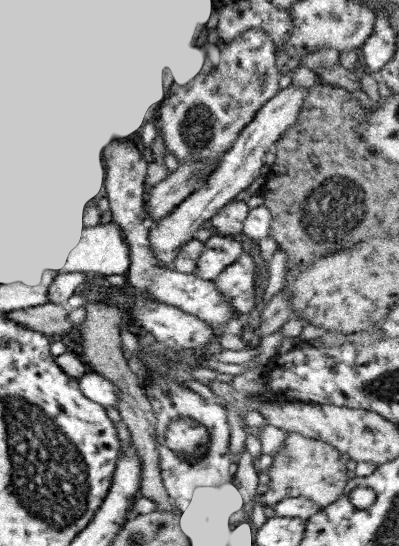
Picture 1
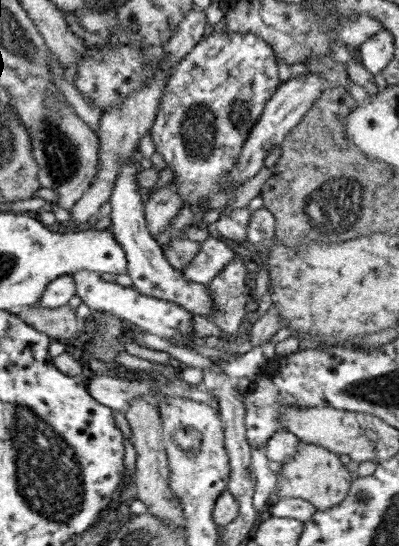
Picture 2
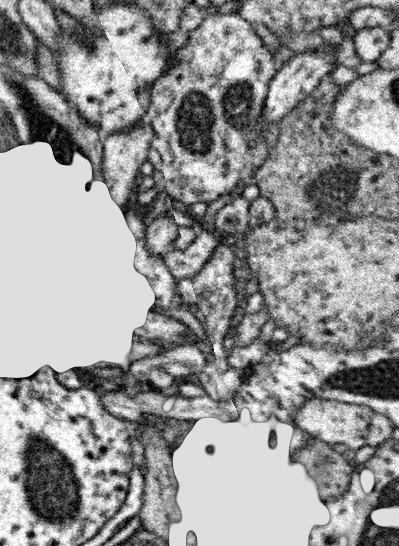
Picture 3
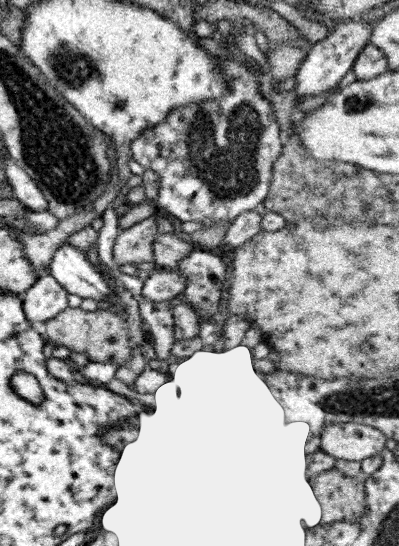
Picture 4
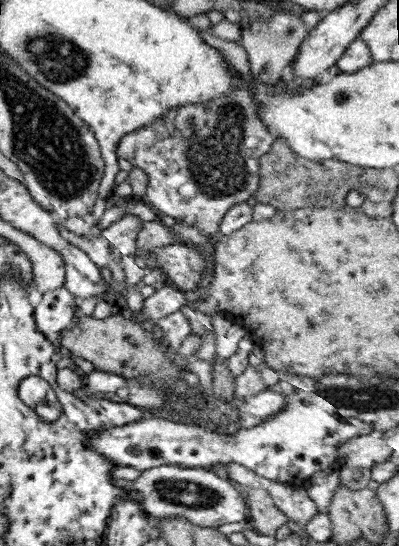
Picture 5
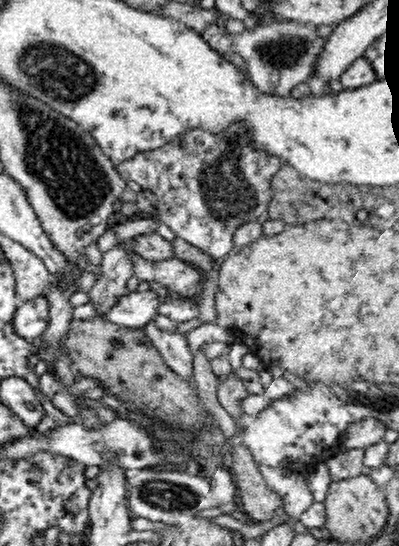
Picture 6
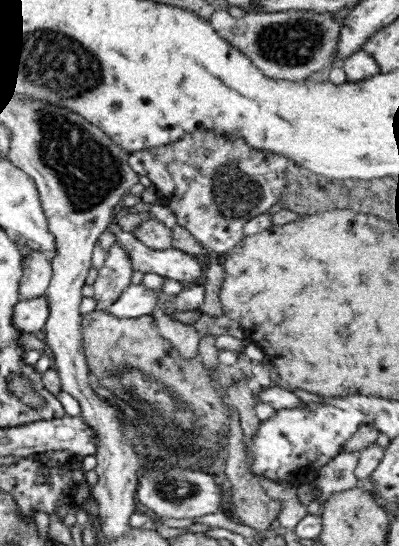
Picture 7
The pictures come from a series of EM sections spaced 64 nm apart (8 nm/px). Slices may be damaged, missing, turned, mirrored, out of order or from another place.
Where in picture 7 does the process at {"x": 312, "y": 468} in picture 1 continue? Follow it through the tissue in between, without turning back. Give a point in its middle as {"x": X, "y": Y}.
{"x": 352, "y": 525}

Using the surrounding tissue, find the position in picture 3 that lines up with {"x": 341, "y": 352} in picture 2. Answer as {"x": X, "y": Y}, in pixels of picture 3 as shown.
{"x": 337, "y": 339}

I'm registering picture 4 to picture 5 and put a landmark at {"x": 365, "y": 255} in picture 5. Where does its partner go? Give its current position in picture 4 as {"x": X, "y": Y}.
{"x": 377, "y": 263}

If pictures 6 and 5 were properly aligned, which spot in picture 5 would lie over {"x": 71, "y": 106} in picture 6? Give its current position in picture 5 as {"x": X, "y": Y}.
{"x": 65, "y": 89}

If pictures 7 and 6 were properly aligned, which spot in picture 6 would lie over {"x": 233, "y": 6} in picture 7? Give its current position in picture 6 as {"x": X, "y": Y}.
{"x": 227, "y": 15}

